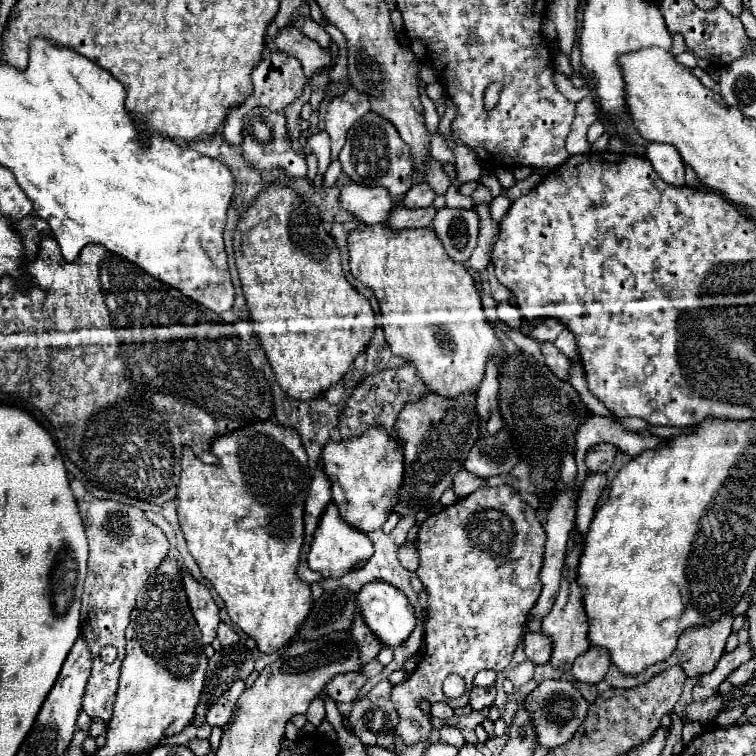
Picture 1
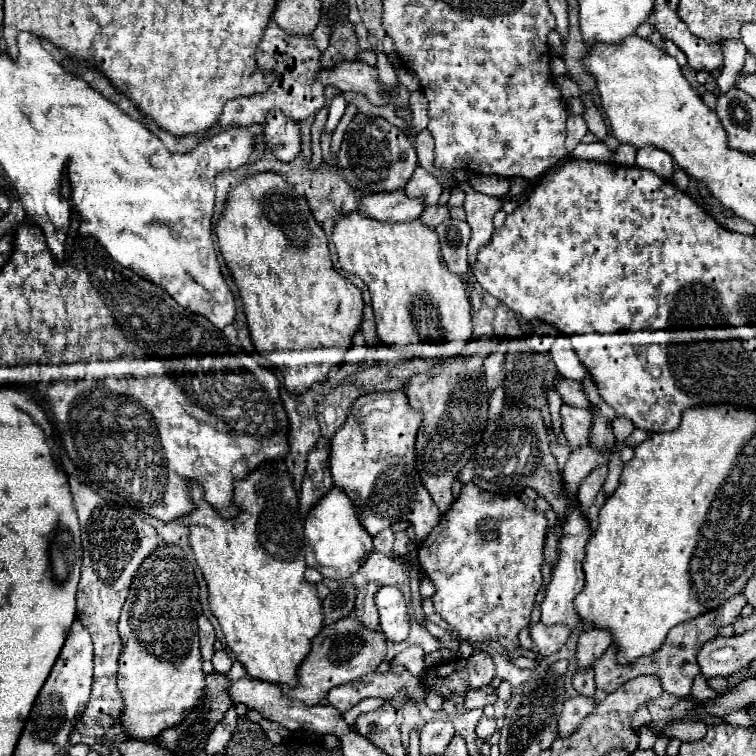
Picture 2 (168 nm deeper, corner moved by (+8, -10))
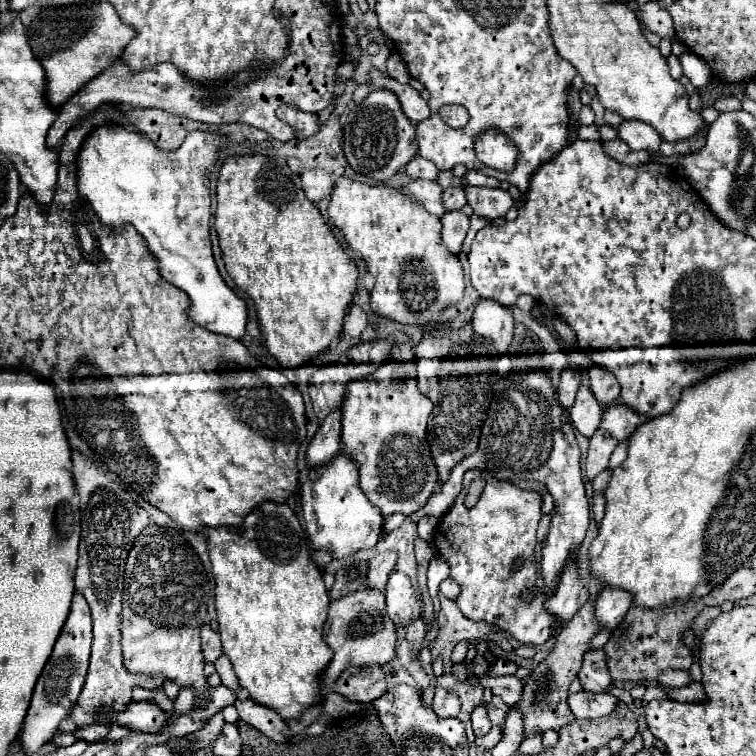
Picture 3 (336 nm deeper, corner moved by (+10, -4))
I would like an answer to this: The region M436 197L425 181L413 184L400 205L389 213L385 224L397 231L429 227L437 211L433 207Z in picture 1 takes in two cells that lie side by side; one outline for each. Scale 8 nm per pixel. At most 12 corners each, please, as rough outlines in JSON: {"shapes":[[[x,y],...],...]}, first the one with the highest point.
{"shapes":[[[425,181],[409,188],[400,204],[411,209],[433,206],[436,197]],[[395,206],[385,224],[397,231],[429,227],[433,206]]]}

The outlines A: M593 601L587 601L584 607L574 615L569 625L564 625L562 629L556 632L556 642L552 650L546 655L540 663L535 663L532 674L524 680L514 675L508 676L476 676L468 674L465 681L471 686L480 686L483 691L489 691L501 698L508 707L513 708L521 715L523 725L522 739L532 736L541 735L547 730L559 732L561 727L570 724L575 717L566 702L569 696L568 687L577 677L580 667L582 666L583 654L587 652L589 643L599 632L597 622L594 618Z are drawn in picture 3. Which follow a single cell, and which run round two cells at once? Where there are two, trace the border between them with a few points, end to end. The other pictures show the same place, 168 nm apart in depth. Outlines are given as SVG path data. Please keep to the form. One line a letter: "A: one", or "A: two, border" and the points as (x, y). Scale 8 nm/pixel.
A: two, border (523, 680), (519, 694), (514, 708)

